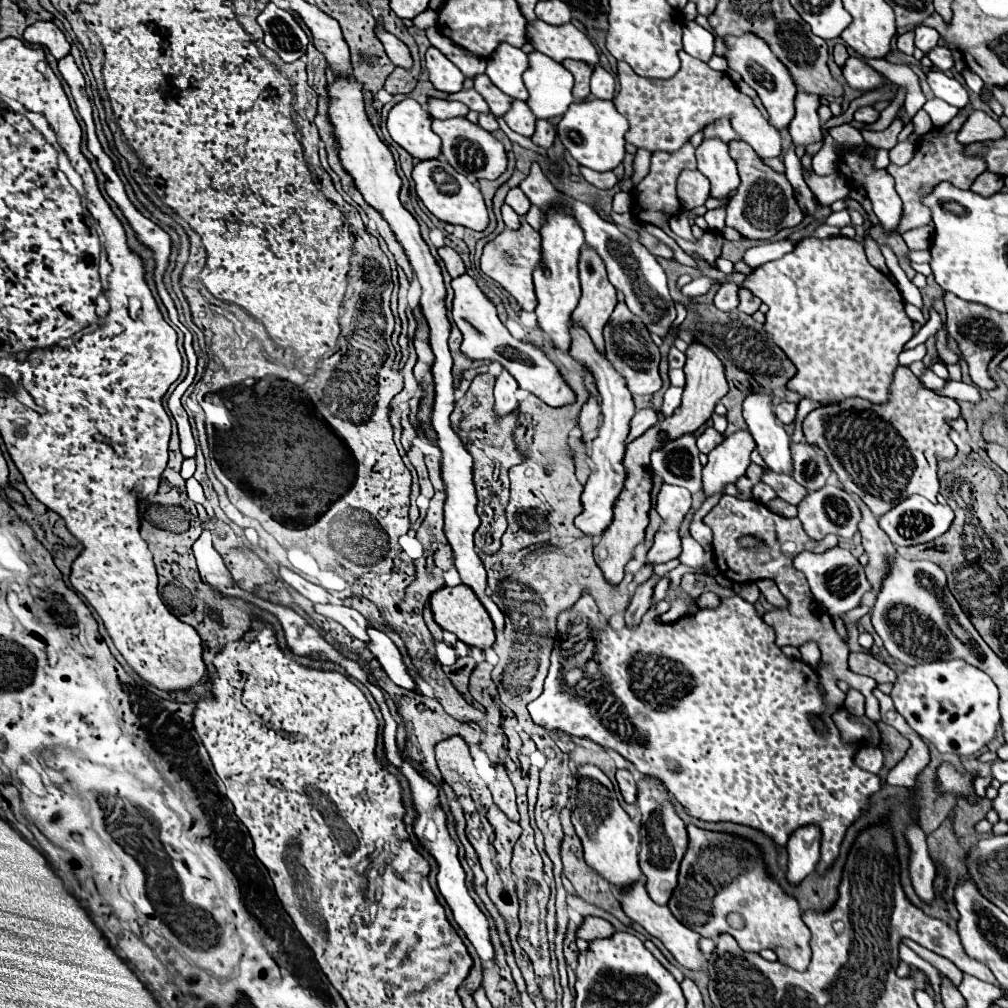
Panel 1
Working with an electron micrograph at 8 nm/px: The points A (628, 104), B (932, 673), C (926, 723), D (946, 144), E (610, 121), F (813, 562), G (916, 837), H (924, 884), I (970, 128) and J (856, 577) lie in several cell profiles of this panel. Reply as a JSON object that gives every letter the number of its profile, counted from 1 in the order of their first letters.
{"A":1,"B":2,"C":2,"D":3,"E":4,"F":5,"G":6,"H":6,"I":7,"J":5}

